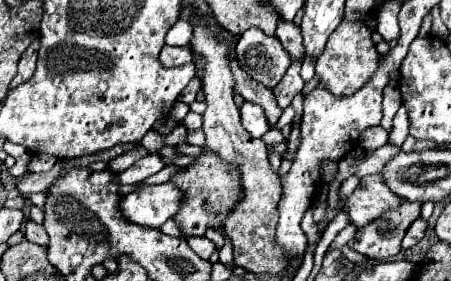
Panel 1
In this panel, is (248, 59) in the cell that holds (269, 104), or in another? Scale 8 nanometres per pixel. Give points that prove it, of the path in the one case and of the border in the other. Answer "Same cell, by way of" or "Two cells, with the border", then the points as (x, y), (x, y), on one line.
Two cells, with the border (233, 53), (241, 69), (251, 79), (265, 85), (267, 89), (273, 90)

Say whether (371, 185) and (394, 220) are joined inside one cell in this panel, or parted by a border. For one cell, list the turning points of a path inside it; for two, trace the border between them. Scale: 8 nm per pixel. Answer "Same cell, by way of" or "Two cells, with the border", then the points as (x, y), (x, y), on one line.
Two cells, with the border (358, 228), (364, 227), (367, 223), (378, 219), (382, 214), (386, 214), (388, 210), (395, 210), (404, 200)

